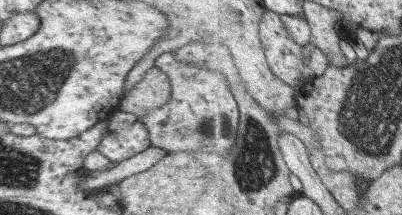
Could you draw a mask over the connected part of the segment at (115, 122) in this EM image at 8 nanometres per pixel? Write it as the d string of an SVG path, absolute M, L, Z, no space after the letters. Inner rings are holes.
M118 110L109 120L110 125L98 149L110 161L124 161L151 145L148 131L136 114Z

